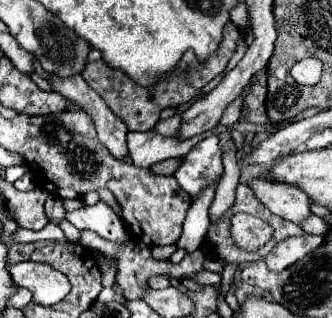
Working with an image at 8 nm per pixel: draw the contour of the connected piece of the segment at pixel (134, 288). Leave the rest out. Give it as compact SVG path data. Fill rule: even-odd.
M89 229L81 231L79 243L85 245L85 249L101 249L105 255L113 255L121 261L121 275L115 277L115 283L123 289L125 299L143 299L149 291L147 279L159 273L159 261L151 257L151 249L143 243L129 239L119 247Z

